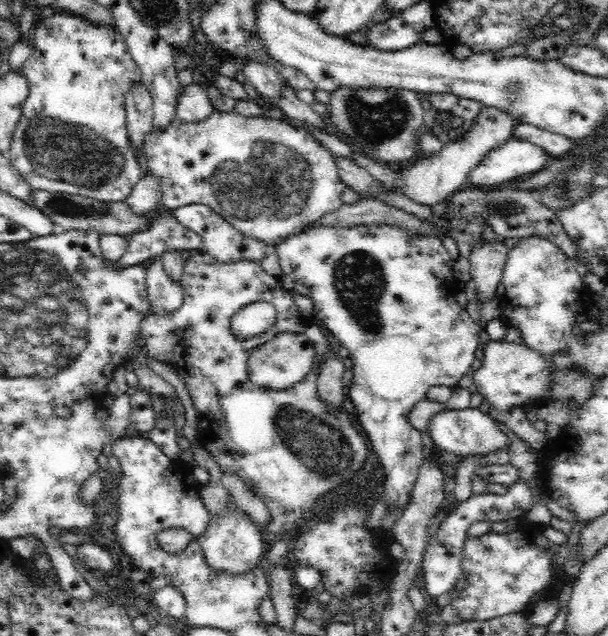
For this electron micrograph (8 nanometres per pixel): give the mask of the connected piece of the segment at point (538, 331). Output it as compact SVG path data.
M538 235L518 238L517 244L508 250L503 267L501 284L504 286L504 298L508 299L514 307L514 313L510 317L509 325L522 331L524 344L538 353L548 353L548 351L560 351L570 347L576 347L576 333L572 331L574 325L574 313L584 309L588 304L588 289L578 275L576 260L566 255L550 239Z

